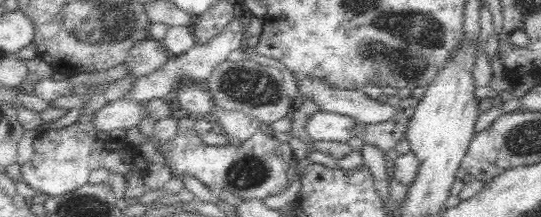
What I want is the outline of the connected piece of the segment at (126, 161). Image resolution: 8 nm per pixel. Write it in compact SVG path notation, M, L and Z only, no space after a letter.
M80 121L62 129L50 129L34 141L34 155L21 166L21 177L37 193L59 196L86 185L94 169L105 168L112 173L122 173L127 179L126 201L144 195L144 175L134 171L134 159L138 157L137 145L126 139L98 139L96 135L84 133Z

